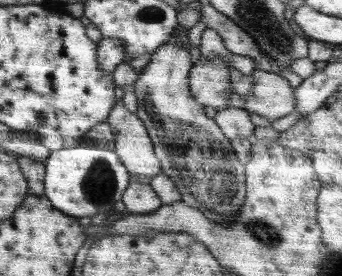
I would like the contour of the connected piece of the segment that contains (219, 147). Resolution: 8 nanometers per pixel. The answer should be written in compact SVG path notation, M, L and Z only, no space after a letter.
M179 25L169 42L151 53L151 61L145 67L135 84L130 88L137 97L137 110L134 112L145 125L152 141L155 156L159 159L162 173L166 174L178 188L180 200L187 206L199 209L216 225L228 225L239 214L239 208L246 196L246 174L243 164L237 162L229 140L222 134L219 125L205 115L204 106L199 104L190 93L189 71L192 63L188 50L179 44Z

